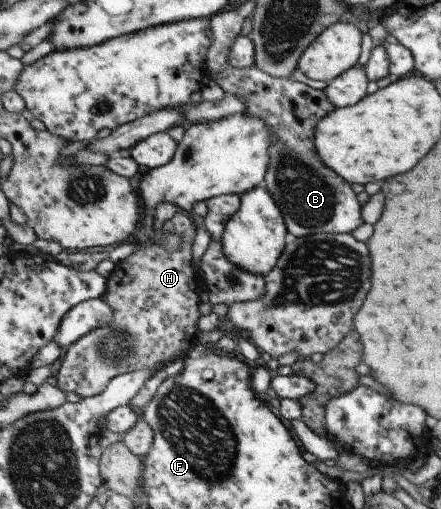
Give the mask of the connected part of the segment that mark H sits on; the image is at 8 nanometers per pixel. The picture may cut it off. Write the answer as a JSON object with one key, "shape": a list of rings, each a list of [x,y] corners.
{"shape":[[[182,210],[168,221],[163,228],[185,238],[184,246],[177,251],[170,252],[160,245],[146,246],[136,250],[123,261],[118,261],[109,280],[109,287],[102,297],[114,308],[113,319],[109,325],[102,325],[89,332],[85,337],[77,340],[67,348],[61,367],[57,373],[58,387],[64,392],[74,392],[81,399],[101,395],[112,379],[126,373],[133,373],[142,369],[160,370],[166,362],[184,359],[191,350],[199,344],[199,320],[201,319],[201,301],[199,290],[198,268],[192,264],[192,280],[190,280],[190,262],[192,260],[192,246],[196,238],[196,225],[192,216]]]}

